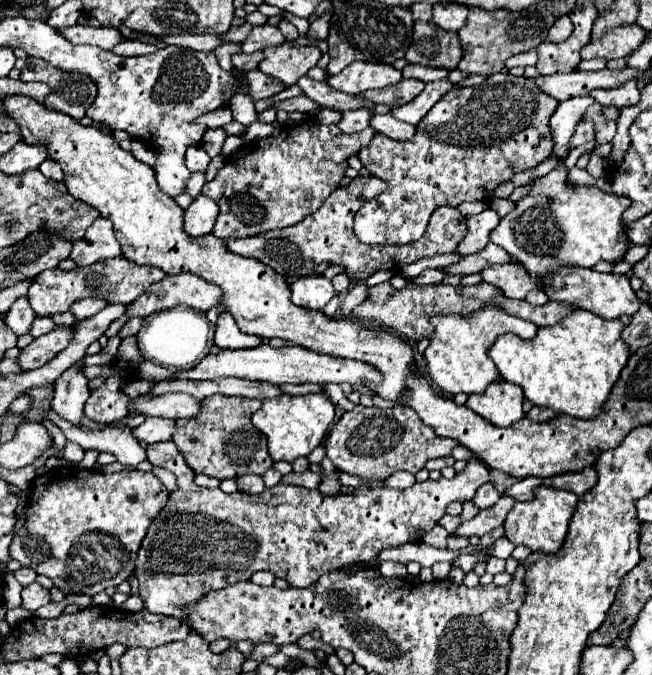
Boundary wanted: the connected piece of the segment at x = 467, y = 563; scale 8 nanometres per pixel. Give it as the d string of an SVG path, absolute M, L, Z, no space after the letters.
M485 552L459 556L459 558L455 558L455 566L459 566L463 572L469 572L469 570L473 570L473 564L475 564L477 560L485 560L485 558L487 558L487 554L485 554Z

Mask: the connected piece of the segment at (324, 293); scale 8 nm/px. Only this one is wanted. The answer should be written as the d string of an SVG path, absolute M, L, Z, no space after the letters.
M303 276L291 284L291 292L293 304L311 310L321 310L335 296L331 280L325 276Z

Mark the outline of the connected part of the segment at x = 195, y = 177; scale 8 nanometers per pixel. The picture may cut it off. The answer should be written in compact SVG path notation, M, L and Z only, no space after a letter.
M193 172L191 178L189 178L189 182L187 182L187 190L185 192L191 194L193 198L197 198L201 194L203 184L205 184L205 174L203 172Z

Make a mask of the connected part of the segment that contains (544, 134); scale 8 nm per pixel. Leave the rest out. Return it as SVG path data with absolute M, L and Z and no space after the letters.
M499 72L489 76L481 86L463 86L445 94L419 122L417 134L411 142L391 140L385 134L375 134L369 146L359 152L359 158L373 176L391 184L389 192L379 194L359 208L355 214L355 234L365 244L411 244L425 234L429 216L435 208L447 204L457 206L465 200L489 200L491 190L501 182L511 180L523 170L531 170L541 164L553 148L549 118L557 110L559 102L545 94L533 78L513 76Z

